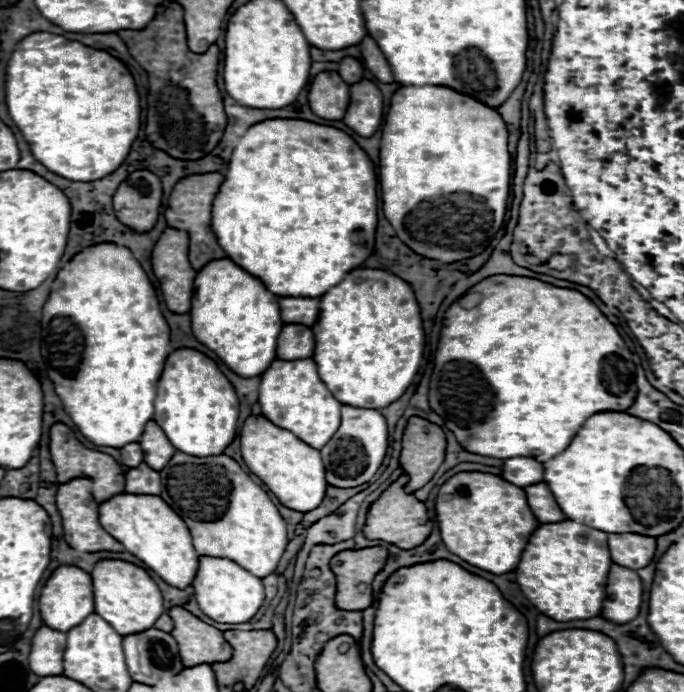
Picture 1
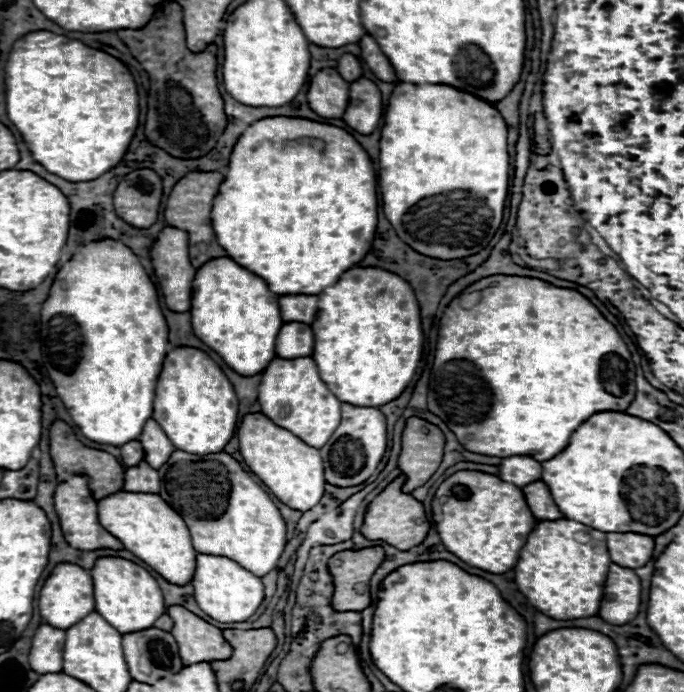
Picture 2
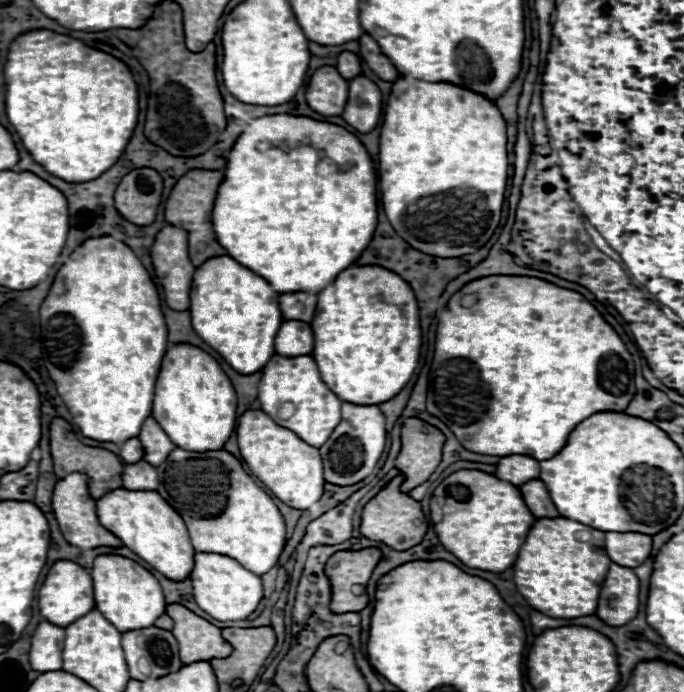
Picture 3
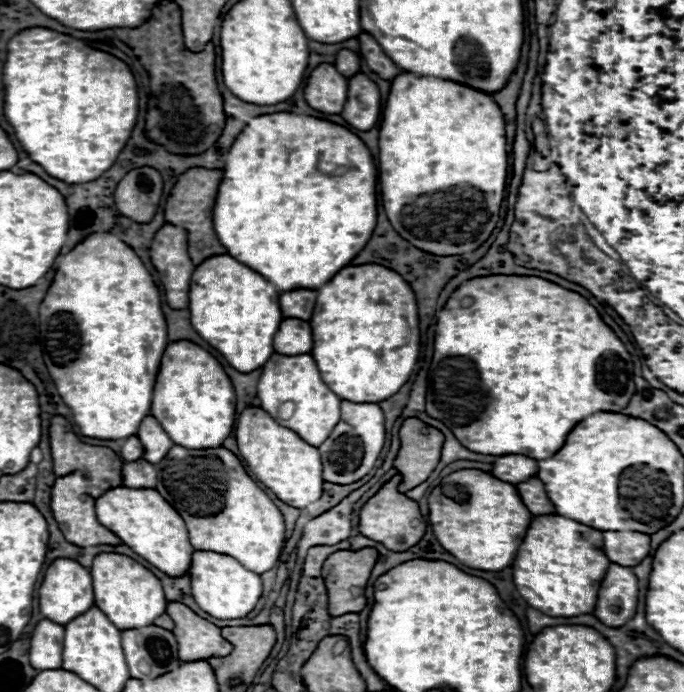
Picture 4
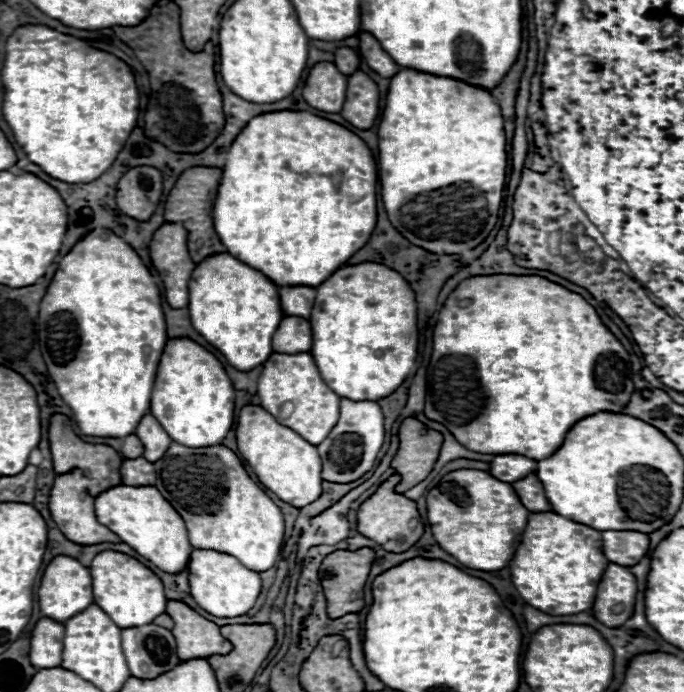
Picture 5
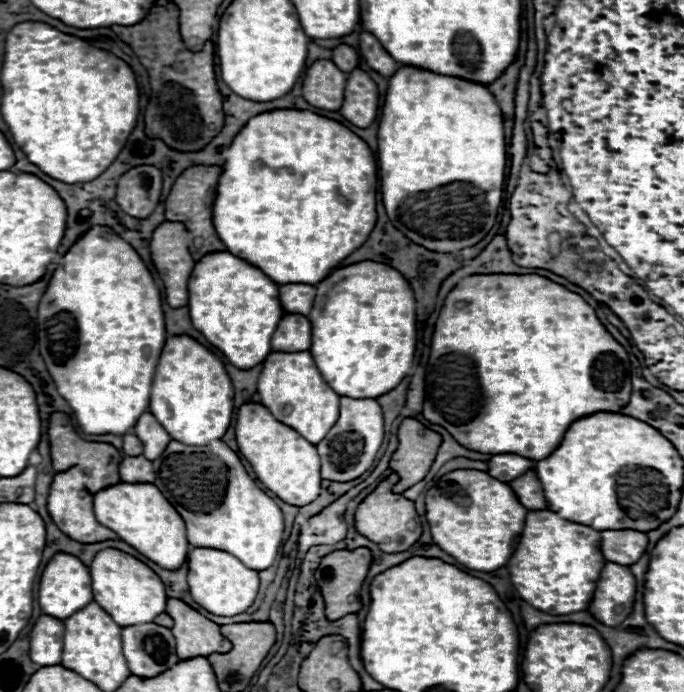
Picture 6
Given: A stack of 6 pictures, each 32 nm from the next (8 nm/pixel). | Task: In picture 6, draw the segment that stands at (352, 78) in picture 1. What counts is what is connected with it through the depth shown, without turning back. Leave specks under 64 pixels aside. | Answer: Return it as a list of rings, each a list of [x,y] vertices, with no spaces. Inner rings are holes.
[[[342,44],[342,46],[338,46],[334,50],[334,58],[332,60],[338,66],[338,70],[342,70],[346,74],[352,72],[354,68],[358,68],[358,52],[354,48],[346,46],[346,44]]]

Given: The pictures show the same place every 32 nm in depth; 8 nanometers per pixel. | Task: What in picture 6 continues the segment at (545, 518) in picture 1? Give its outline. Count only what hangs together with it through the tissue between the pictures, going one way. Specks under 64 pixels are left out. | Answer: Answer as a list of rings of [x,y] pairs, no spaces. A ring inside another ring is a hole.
[[[534,470],[526,472],[524,476],[508,482],[510,488],[514,490],[514,494],[518,496],[520,504],[528,510],[546,510],[548,504],[546,504],[546,498],[544,498],[544,490],[542,490],[542,484],[536,476]]]

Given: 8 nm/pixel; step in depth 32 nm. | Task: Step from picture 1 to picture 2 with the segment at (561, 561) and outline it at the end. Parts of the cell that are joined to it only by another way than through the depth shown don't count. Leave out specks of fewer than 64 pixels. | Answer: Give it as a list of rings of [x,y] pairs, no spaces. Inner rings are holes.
[[[562,518],[536,524],[520,552],[514,572],[518,590],[536,610],[554,620],[576,620],[598,614],[610,564],[604,532]]]

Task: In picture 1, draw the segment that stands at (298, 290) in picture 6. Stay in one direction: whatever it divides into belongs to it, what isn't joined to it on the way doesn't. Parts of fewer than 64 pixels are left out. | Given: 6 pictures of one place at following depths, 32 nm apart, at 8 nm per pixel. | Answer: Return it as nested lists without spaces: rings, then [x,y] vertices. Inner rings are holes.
[[[280,298],[280,314],[284,324],[308,324],[318,318],[318,298]]]

